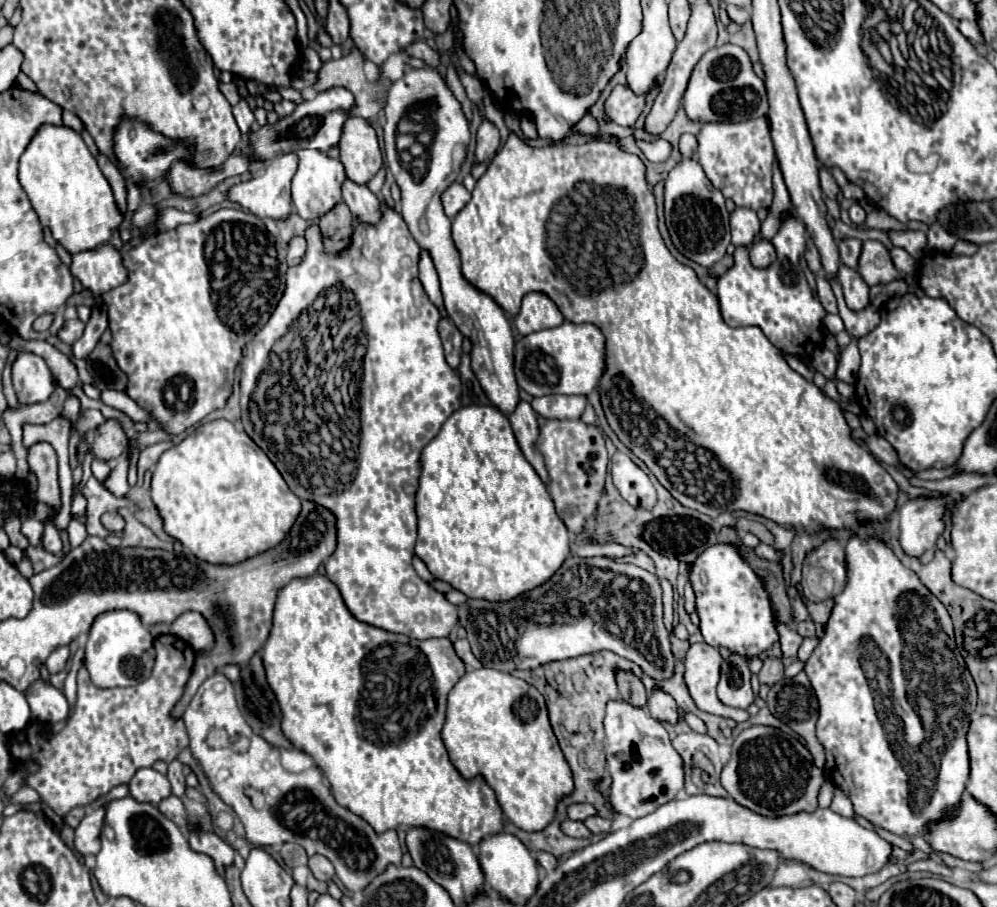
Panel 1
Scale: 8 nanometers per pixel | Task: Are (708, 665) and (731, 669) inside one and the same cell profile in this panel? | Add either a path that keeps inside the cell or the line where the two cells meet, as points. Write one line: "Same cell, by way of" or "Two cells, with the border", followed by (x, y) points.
Two cells, with the border (724, 660), (721, 665), (720, 681), (716, 684), (719, 701), (723, 705), (728, 706), (728, 708), (747, 710)

